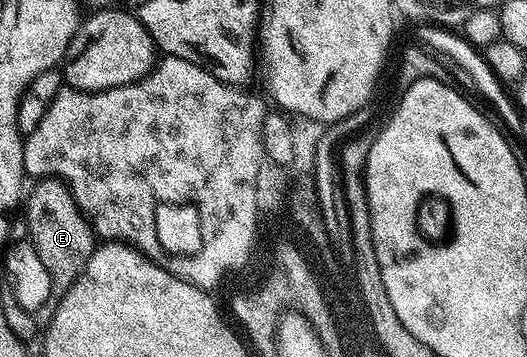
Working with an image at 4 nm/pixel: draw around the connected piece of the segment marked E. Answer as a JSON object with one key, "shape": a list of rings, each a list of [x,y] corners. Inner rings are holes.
{"shape":[[[42,178],[37,181],[38,184],[34,189],[29,189],[28,195],[24,200],[24,208],[26,204],[26,228],[30,233],[28,233],[28,239],[32,246],[35,247],[36,253],[40,256],[40,261],[44,262],[45,269],[48,270],[48,275],[51,278],[51,286],[55,293],[61,294],[67,292],[70,287],[78,281],[78,277],[82,275],[86,270],[86,263],[88,262],[88,258],[91,254],[94,253],[94,249],[96,247],[96,233],[90,223],[89,220],[86,219],[86,215],[82,213],[82,209],[78,207],[78,203],[76,202],[76,198],[70,192],[70,185],[66,183],[64,180],[60,180],[57,178]]]}

